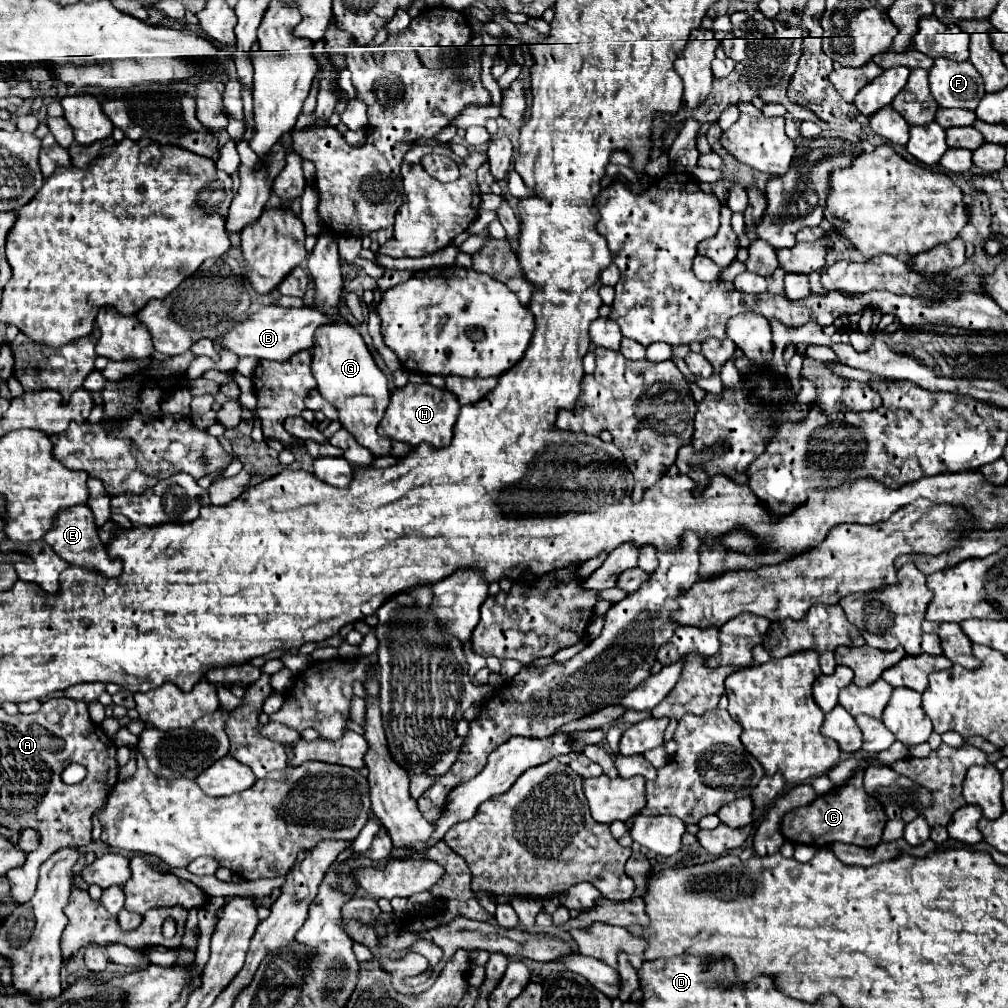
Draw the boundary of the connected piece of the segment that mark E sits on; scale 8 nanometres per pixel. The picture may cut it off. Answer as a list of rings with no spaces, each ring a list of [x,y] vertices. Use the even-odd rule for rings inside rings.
[[[74,505],[68,509],[60,509],[54,515],[50,531],[44,535],[44,541],[52,545],[52,549],[70,565],[78,565],[82,569],[94,569],[106,577],[118,577],[118,573],[122,573],[122,563],[118,559],[110,559],[106,547],[102,545],[98,537],[98,527],[94,525],[94,517],[88,505]]]

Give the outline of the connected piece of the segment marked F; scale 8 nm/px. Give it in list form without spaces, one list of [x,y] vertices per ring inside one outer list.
[[[936,59],[934,67],[930,69],[930,93],[938,101],[940,107],[964,107],[964,109],[976,109],[984,91],[984,81],[980,73],[974,69],[970,61],[950,61],[950,59]]]

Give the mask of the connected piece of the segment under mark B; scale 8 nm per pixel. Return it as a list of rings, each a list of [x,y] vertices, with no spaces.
[[[308,305],[304,307],[262,307],[260,311],[248,315],[244,321],[240,321],[232,331],[228,331],[222,337],[222,347],[236,353],[238,357],[256,357],[256,359],[270,359],[270,361],[286,361],[294,353],[302,349],[312,349],[314,331],[328,323],[328,317],[320,313],[318,309],[312,309]]]

